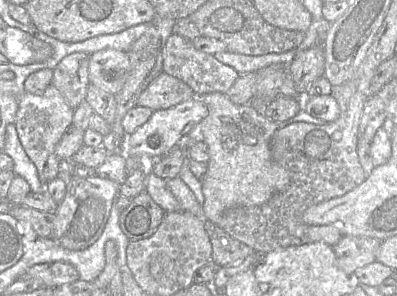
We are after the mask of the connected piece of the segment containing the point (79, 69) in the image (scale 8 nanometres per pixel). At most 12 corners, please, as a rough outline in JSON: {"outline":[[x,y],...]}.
{"outline":[[90,55],[64,57],[51,84],[75,110],[85,101]]}

